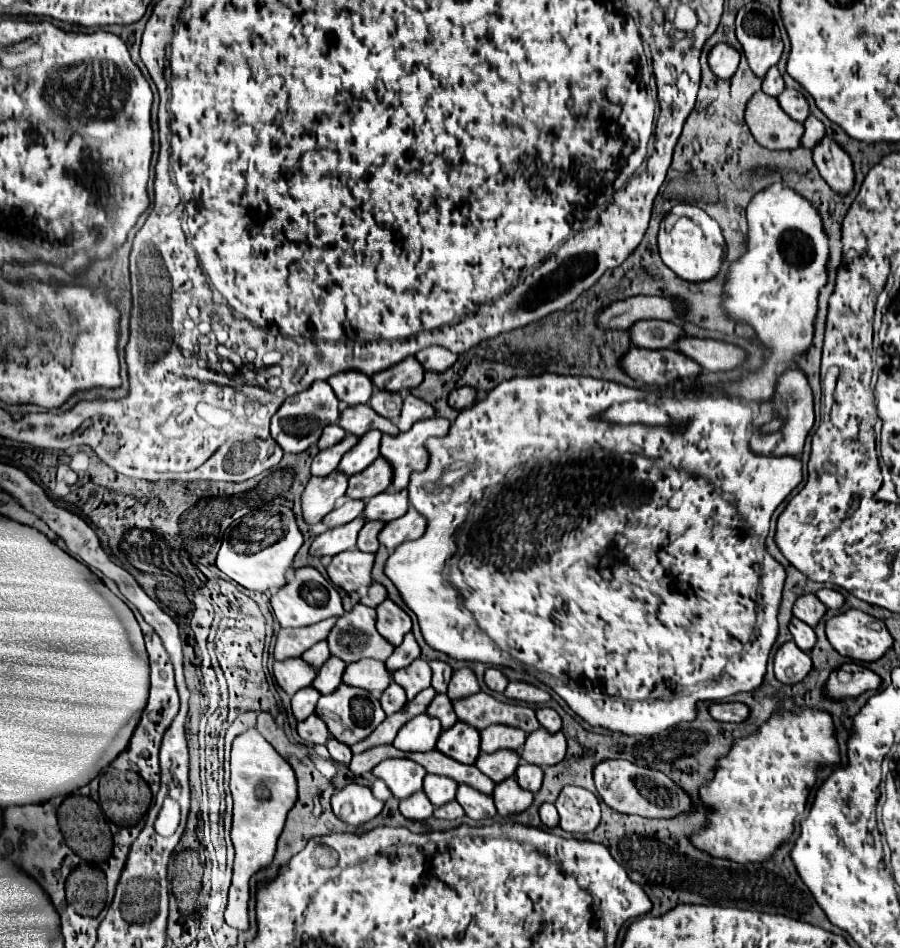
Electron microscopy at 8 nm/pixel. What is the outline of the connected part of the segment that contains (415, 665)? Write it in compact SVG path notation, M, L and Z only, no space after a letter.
M415 659L407 669L399 669L399 673L393 673L393 681L405 689L407 699L411 701L419 691L431 685L431 667L423 659Z

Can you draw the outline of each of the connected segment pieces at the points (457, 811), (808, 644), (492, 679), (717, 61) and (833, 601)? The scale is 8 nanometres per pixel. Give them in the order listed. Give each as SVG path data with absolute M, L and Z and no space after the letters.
M451 801L451 803L435 809L433 817L435 819L459 819L459 817L463 817L463 809L461 809L461 805L457 801Z
M793 617L793 619L791 619L791 625L789 625L789 631L791 631L791 635L793 635L795 645L797 645L801 651L809 653L809 651L815 647L817 637L815 637L815 631L813 631L809 625L803 625L799 619Z
M489 667L485 671L485 685L495 693L503 693L503 689L507 687L507 679L499 667Z
M719 43L709 53L709 67L721 79L731 79L739 67L739 51L727 43Z
M821 589L815 593L815 597L819 597L819 601L827 607L827 609L839 609L845 603L845 597L835 591L835 589Z

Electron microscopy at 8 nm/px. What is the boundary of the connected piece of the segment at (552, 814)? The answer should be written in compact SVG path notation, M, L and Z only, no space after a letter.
M541 805L541 821L545 827L557 827L559 825L559 815L553 805Z

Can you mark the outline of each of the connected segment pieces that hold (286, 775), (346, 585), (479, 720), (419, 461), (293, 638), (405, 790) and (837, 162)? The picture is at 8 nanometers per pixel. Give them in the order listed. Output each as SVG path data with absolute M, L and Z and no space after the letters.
M257 729L241 733L233 741L231 749L231 781L229 789L233 795L233 823L231 841L235 847L233 881L229 889L229 903L225 909L227 925L247 931L249 929L249 879L271 865L283 821L297 801L297 777L275 749L259 735Z
M359 549L341 553L333 557L327 575L337 589L347 593L363 591L371 585L371 567L373 567L373 553L359 553Z
M477 693L465 697L465 701L455 701L453 705L459 721L483 731L491 725L509 725L523 729L527 735L539 729L535 711L525 703L503 703L487 693Z
M431 417L427 421L415 423L407 433L399 433L399 437L381 439L381 457L389 461L393 469L391 489L401 491L409 485L409 477L415 471L423 471L427 467L427 451L423 443L429 437L445 437L449 431L449 421L443 417Z
M331 617L327 621L321 621L319 625L309 625L307 629L281 629L273 651L275 661L301 657L309 647L313 647L319 641L325 641L335 621L337 619Z
M387 759L373 769L373 777L381 779L397 799L407 799L423 787L423 769L411 759Z
M825 137L815 149L813 149L813 161L825 179L827 185L841 197L851 193L855 185L855 173L853 163L849 155L829 137Z

